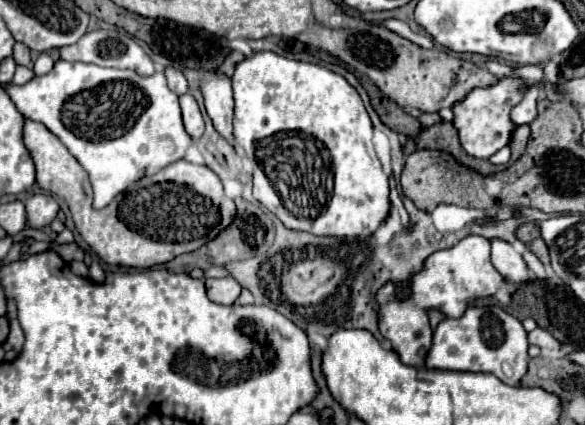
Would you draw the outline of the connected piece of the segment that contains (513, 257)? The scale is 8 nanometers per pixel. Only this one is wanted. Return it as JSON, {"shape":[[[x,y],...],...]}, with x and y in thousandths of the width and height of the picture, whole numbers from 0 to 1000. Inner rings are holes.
{"shape":[[[836,562],[839,572],[839,619],[843,628],[874,666],[891,671],[901,666],[904,638],[894,605],[874,581],[874,572],[860,562]]]}

